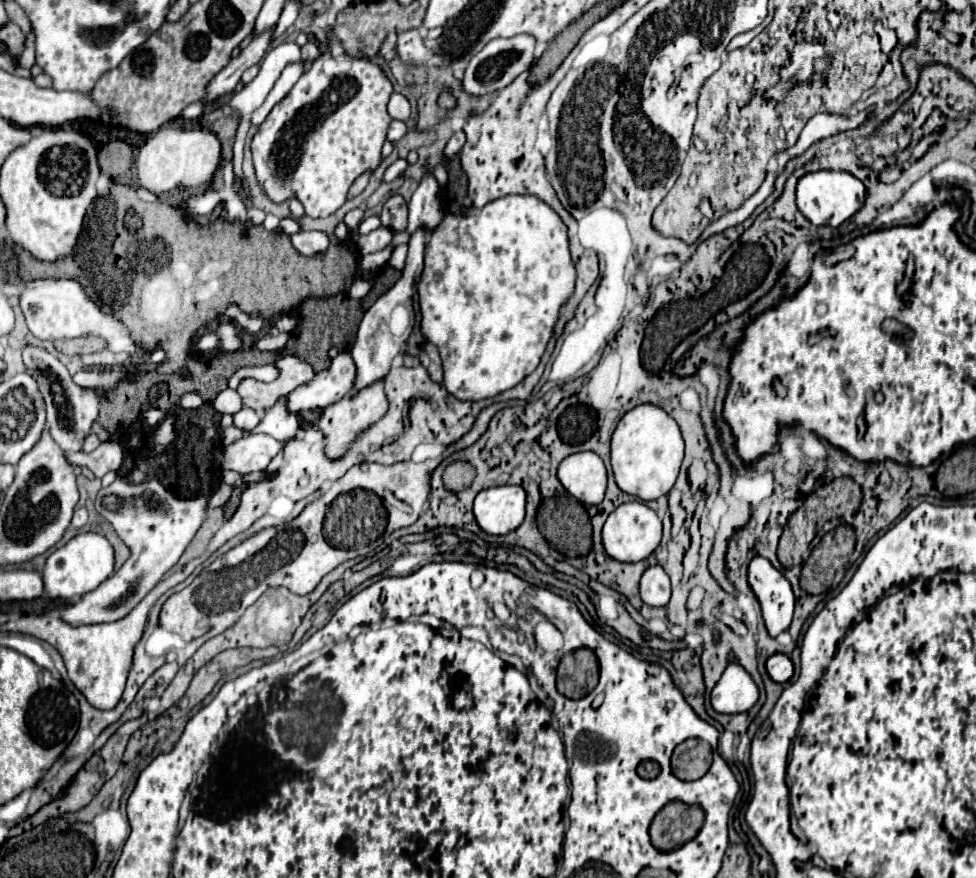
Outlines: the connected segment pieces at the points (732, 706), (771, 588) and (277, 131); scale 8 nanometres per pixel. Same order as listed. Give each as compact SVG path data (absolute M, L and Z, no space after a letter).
M732 662L710 694L712 708L720 714L740 714L750 710L758 700L758 686L750 674Z
M756 556L748 566L748 582L762 606L768 634L776 638L788 630L794 614L794 592L790 582L766 558Z
M324 52L318 60L314 60L294 88L272 108L252 140L256 176L268 198L282 202L296 196L312 218L326 218L334 214L346 202L352 182L364 172L374 172L382 162L382 144L386 142L388 126L392 122L386 110L392 92L392 80L368 58L352 58L346 54L332 56L330 52Z

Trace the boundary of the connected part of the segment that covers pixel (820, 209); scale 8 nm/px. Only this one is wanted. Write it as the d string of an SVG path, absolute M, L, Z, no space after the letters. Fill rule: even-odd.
M830 170L812 172L800 178L796 188L796 204L800 212L816 226L838 228L864 206L864 200L866 200L866 186L850 172L830 172Z

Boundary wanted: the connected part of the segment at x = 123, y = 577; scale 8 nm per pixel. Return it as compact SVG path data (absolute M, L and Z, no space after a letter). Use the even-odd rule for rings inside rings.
M116 478L110 486L98 492L94 502L98 514L102 514L114 526L116 534L130 548L130 560L126 560L126 564L108 580L104 580L96 590L84 594L72 604L66 604L60 610L62 620L74 626L116 622L122 620L122 616L128 616L140 604L146 592L150 592L154 584L180 560L186 546L208 516L210 496L176 498L156 478L140 484L130 484L124 478ZM152 558L156 558L156 562L152 562Z

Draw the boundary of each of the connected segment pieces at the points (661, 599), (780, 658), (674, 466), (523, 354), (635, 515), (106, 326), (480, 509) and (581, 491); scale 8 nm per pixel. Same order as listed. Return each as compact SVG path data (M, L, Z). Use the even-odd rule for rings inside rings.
M648 566L640 580L640 598L648 606L666 606L670 600L670 578L662 566Z
M774 654L766 662L766 670L774 682L788 682L794 674L794 666L786 654Z
M642 404L632 408L620 420L612 436L612 470L622 492L640 500L658 500L674 486L684 456L684 442L678 424L660 408Z
M504 196L466 214L446 214L430 232L426 262L416 284L422 336L438 346L444 366L444 388L458 400L486 400L520 384L536 370L552 338L562 304L570 300L576 268L562 218L538 196Z
M626 502L618 506L606 520L602 530L602 542L610 558L618 562L640 562L646 560L662 538L662 522L654 510L650 510L644 502Z
M70 278L30 280L22 286L20 308L24 312L28 330L38 340L56 342L62 338L82 338L82 336L94 334L106 342L106 348L110 352L126 352L126 354L136 352L136 344L126 324L122 324L122 320L118 320L118 316L112 310L106 312L102 304L86 296L86 290L76 280L70 280Z
M496 486L482 490L474 500L474 516L486 534L506 536L526 516L526 492L522 486Z
M576 452L558 466L558 480L586 506L600 504L606 492L606 466L596 452Z

